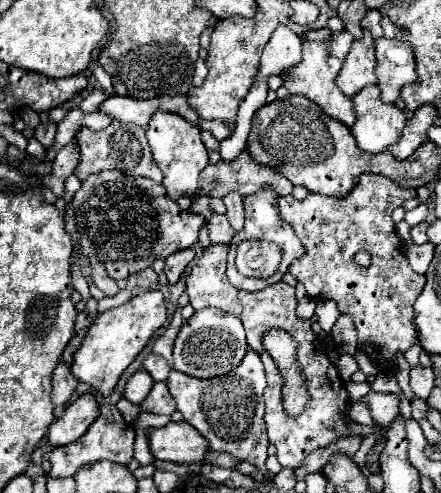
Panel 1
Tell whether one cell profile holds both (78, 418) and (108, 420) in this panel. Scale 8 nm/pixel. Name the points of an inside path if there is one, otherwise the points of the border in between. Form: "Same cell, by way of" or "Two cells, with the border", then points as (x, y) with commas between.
Two cells, with the border (52, 447), (71, 444), (84, 436), (91, 428), (91, 425), (98, 419), (99, 406)

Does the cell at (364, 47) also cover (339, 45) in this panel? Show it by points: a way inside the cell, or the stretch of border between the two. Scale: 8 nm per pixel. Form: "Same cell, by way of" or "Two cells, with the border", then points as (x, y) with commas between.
Two cells, with the border (352, 99), (338, 88), (336, 76), (338, 76), (338, 72), (342, 69), (344, 60), (355, 39)

